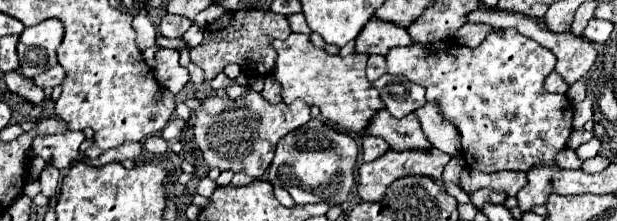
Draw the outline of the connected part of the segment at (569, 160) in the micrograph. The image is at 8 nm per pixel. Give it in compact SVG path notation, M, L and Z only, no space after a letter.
M564 148L558 156L556 156L560 168L568 168L568 170L578 170L582 166L582 160L576 156L576 152L572 148Z

